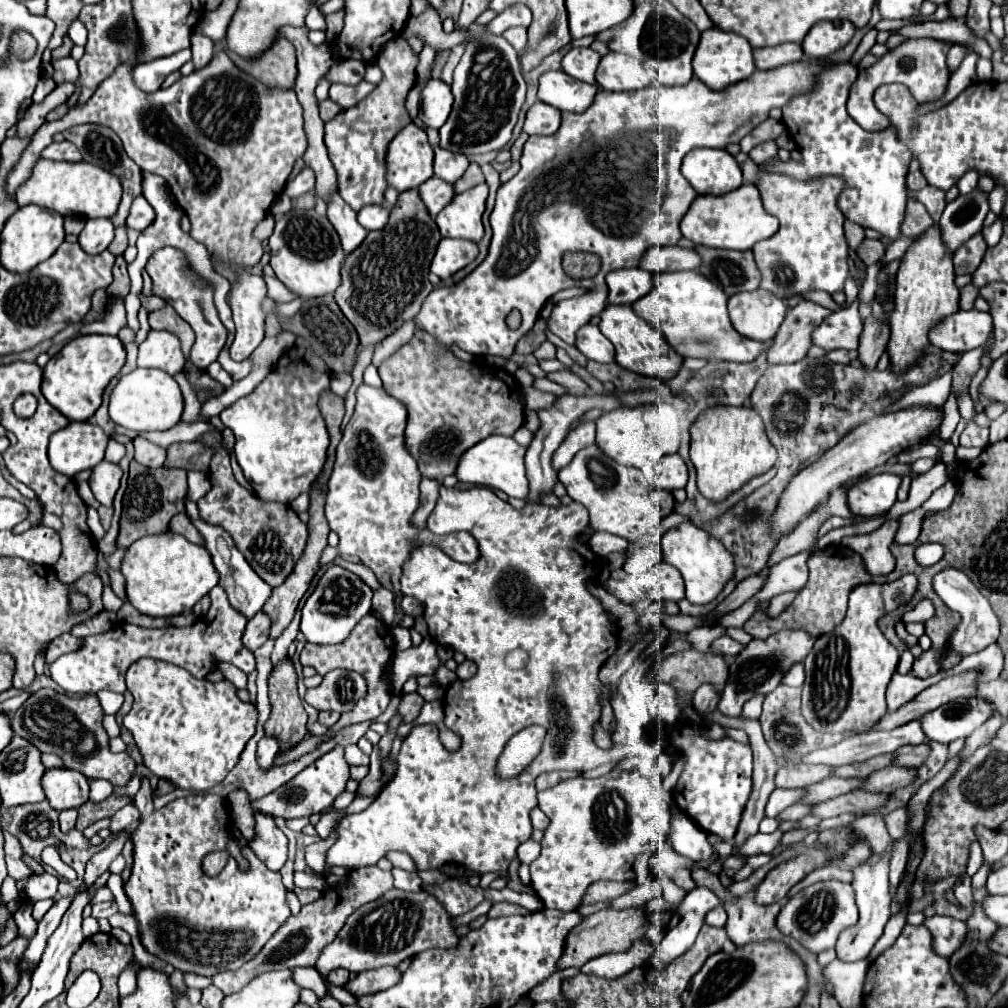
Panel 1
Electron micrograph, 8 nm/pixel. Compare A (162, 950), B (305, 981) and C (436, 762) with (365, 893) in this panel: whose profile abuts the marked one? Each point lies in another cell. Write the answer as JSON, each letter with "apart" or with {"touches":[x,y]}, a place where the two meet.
{"A":{"touches":[256,955]},"B":{"touches":[303,966]},"C":{"touches":[363,866]}}

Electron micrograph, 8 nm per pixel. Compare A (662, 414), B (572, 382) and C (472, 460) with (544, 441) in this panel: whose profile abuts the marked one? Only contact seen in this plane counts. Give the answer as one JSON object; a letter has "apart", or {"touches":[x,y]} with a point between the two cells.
{"A":{"touches":[611,410]},"B":{"touches":[578,396]},"C":{"touches":[526,475]}}

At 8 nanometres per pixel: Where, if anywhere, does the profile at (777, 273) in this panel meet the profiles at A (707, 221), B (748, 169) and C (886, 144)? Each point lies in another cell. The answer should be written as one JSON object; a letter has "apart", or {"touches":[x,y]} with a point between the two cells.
{"A":{"touches":[769,213]},"B":{"touches":[758,177]},"C":{"touches":[813,179]}}

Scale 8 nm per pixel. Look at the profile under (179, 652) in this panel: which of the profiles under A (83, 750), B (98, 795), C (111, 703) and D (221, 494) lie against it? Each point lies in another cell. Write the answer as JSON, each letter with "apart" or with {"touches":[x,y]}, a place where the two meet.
{"A":{"touches":[82,694]},"B":"apart","C":{"touches":[108,690]},"D":"apart"}

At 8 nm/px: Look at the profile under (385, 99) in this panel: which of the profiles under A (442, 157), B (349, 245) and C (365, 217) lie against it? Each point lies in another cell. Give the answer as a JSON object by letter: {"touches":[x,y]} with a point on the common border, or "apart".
{"A":"apart","B":{"touches":[345,202]},"C":{"touches":[370,204]}}

